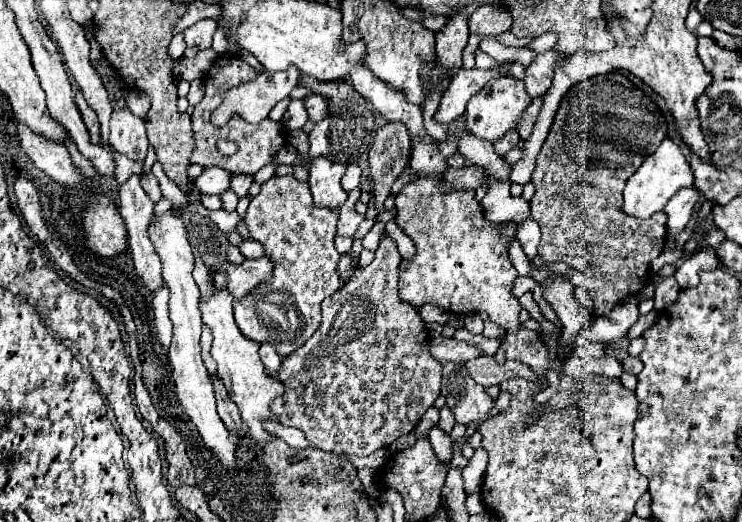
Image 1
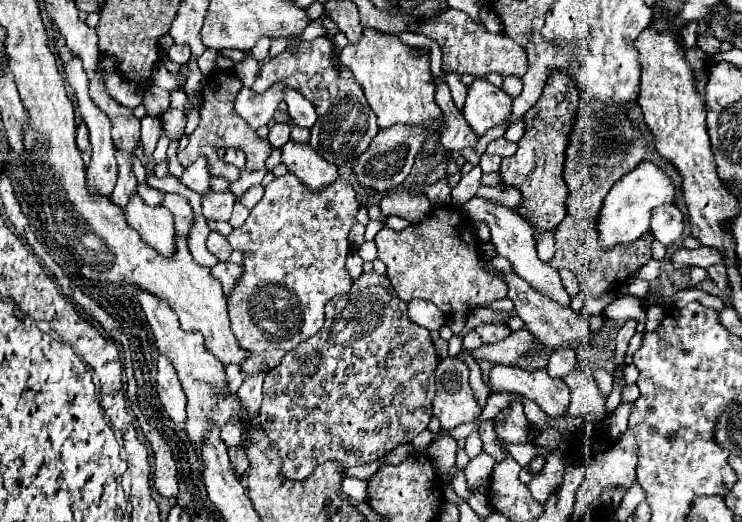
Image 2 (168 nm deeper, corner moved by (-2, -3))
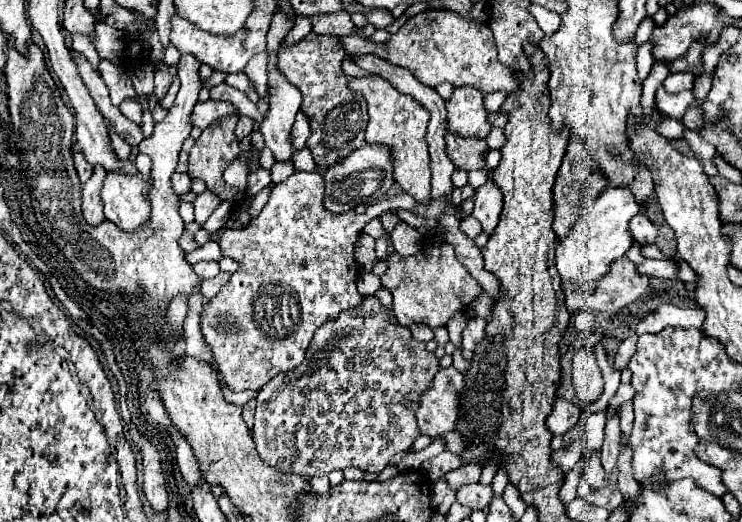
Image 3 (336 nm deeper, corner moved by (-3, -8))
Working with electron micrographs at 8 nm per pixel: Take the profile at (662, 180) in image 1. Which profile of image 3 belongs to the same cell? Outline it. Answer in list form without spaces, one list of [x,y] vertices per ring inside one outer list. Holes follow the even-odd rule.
[[[607,187],[591,207],[581,211],[569,235],[557,241],[555,259],[557,259],[557,271],[561,273],[563,281],[569,279],[581,289],[593,291],[597,287],[597,281],[609,271],[609,265],[631,249],[633,237],[629,233],[629,221],[639,213],[645,213],[645,207],[639,205],[631,189]]]

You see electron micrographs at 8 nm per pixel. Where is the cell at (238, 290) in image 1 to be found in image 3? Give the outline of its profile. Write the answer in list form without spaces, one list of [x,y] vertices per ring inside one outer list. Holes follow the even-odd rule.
[[[219,273],[217,277],[213,277],[213,279],[205,279],[203,281],[203,285],[201,285],[201,293],[203,293],[203,297],[205,299],[213,299],[217,293],[219,293],[219,289],[223,287],[223,285],[227,285],[227,281],[229,281],[229,273]]]

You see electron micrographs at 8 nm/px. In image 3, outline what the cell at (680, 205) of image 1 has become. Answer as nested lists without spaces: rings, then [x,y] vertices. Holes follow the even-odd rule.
[[[645,213],[633,217],[629,223],[629,229],[631,229],[631,235],[635,237],[635,241],[639,241],[641,245],[655,243],[659,237],[659,227]]]

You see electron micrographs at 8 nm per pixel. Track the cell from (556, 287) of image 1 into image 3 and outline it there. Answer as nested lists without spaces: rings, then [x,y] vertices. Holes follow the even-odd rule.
[[[487,181],[485,185],[481,185],[477,189],[475,209],[471,213],[481,223],[483,231],[487,235],[491,235],[495,231],[501,209],[503,209],[503,195],[501,195],[501,191],[497,189],[497,185],[493,181]]]

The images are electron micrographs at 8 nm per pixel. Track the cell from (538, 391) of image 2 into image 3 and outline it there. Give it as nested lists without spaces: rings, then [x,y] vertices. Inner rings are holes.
[[[557,397],[555,405],[553,405],[553,411],[547,417],[547,427],[553,435],[563,435],[577,423],[579,415],[581,415],[581,411],[571,401],[567,401],[563,397]]]

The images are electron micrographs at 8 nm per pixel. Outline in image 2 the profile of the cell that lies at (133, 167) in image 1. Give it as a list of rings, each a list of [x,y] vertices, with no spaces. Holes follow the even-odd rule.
[[[60,36],[58,40],[58,48],[62,48],[62,60],[64,60],[64,68],[70,68],[70,72],[66,74],[70,86],[76,90],[76,100],[78,100],[78,110],[80,110],[80,118],[88,128],[88,136],[90,136],[90,146],[92,146],[92,164],[88,166],[86,172],[86,180],[88,180],[88,188],[92,190],[92,194],[96,196],[106,196],[110,198],[110,192],[114,190],[116,184],[116,164],[114,164],[114,144],[110,138],[110,120],[106,120],[106,116],[102,116],[102,112],[98,112],[98,106],[90,100],[88,94],[88,80],[86,80],[86,72],[82,72],[82,64],[78,64],[76,56],[70,56],[70,50],[66,50],[64,40]]]

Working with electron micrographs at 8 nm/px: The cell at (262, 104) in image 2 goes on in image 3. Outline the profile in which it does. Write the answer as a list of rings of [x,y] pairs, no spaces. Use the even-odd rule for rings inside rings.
[[[241,115],[241,119],[239,119],[239,123],[237,123],[237,127],[235,127],[235,135],[239,137],[239,139],[243,139],[243,137],[247,137],[251,131],[253,131],[253,119],[251,117],[247,117],[247,115]]]

